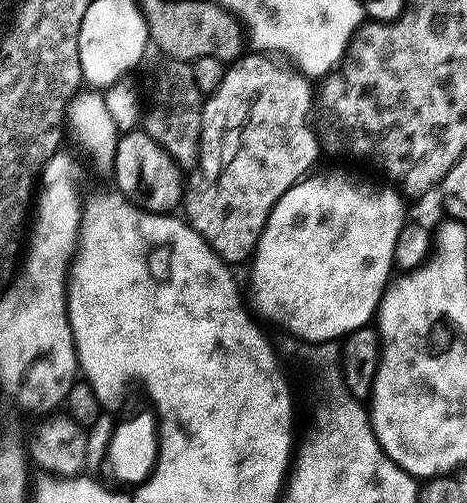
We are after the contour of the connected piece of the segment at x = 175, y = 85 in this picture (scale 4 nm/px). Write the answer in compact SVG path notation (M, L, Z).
M166 59L164 63L165 65L153 76L153 89L149 92L149 109L145 108L143 112L143 131L151 138L155 138L155 142L159 142L159 146L163 146L163 150L171 156L178 167L182 170L189 170L196 165L197 158L201 155L203 93L197 85L192 63L170 59Z

